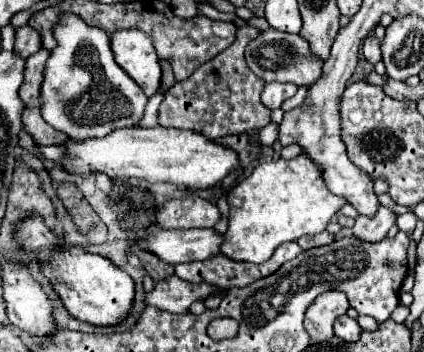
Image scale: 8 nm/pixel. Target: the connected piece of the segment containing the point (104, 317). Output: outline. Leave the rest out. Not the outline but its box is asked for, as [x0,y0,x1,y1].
[16,216,134,326]

